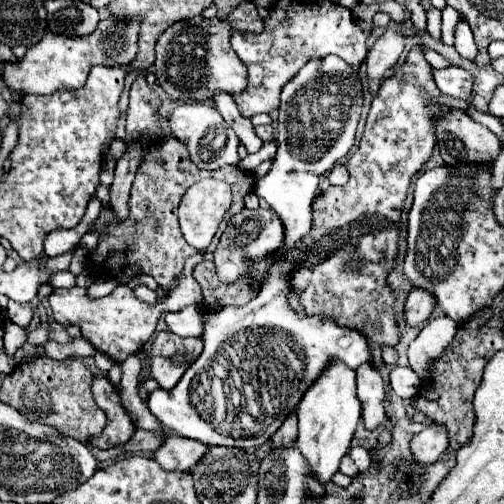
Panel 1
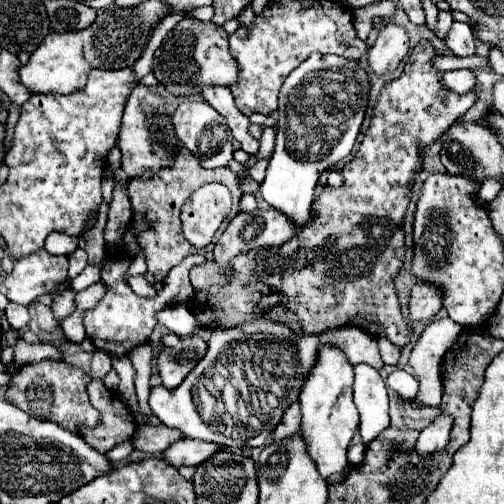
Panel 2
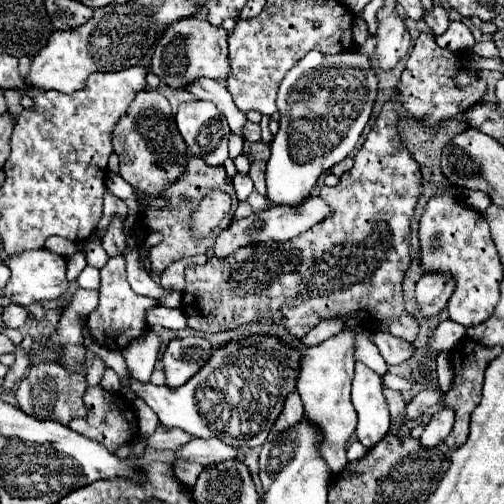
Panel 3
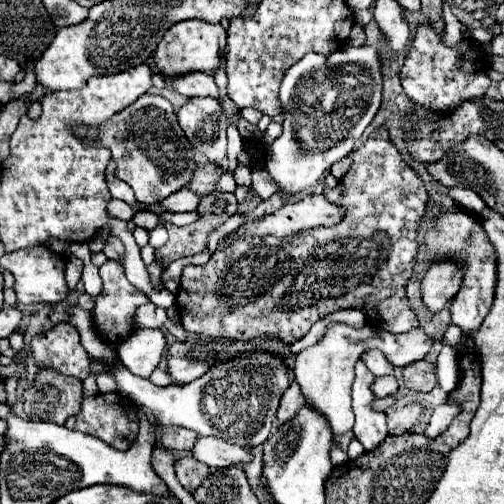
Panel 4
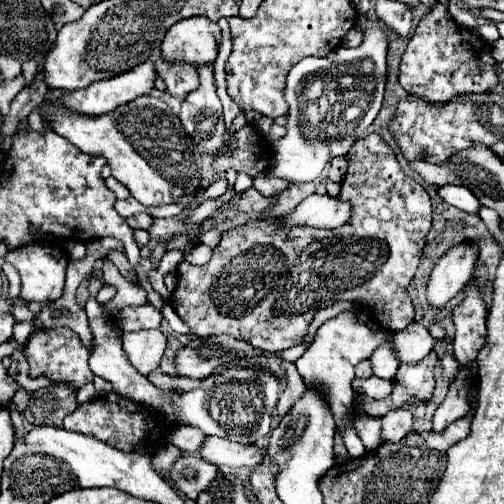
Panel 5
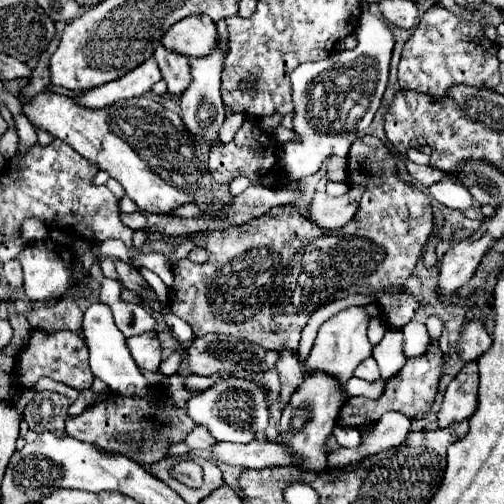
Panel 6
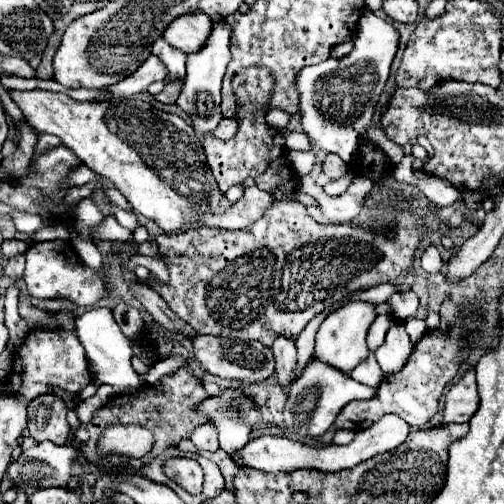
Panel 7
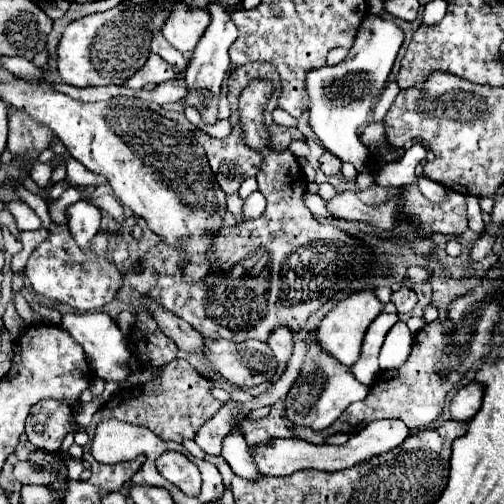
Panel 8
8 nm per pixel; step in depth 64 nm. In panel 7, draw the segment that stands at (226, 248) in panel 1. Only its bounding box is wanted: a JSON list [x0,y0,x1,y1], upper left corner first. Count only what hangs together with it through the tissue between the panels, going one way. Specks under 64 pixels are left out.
[318,176,373,224]

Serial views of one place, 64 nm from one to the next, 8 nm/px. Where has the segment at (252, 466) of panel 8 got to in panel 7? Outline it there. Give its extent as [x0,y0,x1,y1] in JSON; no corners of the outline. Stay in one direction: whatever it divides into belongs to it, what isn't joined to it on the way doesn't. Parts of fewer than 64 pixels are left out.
[198,390,262,460]

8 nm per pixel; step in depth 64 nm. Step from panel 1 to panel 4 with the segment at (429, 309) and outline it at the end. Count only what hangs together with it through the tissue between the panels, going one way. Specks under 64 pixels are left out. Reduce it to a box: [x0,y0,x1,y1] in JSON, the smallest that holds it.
[422,260,460,312]

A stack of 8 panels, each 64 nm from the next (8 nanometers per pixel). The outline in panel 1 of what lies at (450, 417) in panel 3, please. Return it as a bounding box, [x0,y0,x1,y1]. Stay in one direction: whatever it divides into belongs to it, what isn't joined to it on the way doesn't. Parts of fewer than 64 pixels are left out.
[410,424,448,466]

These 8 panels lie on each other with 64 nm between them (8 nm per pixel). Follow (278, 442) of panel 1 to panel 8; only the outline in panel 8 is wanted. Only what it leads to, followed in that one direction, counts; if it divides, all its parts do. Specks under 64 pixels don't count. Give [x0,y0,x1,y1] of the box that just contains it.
[268,328,294,364]

